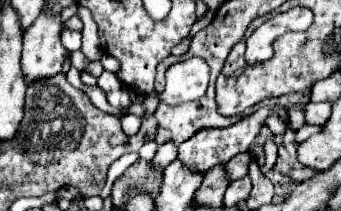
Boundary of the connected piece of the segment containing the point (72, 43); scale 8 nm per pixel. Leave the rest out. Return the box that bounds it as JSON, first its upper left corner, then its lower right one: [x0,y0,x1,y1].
[61,27,81,51]

